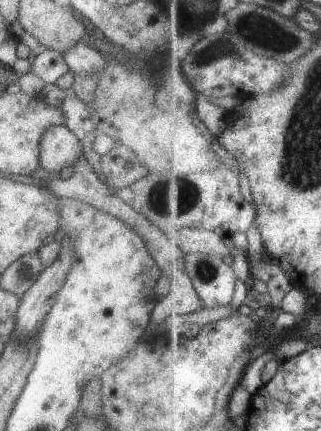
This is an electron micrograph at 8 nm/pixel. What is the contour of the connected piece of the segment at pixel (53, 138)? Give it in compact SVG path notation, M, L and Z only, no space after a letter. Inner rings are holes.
M65 125L49 126L49 130L45 130L45 134L41 134L39 140L38 159L39 166L47 172L58 174L64 167L72 167L79 158L83 158L83 148L81 142L75 137L75 134Z

